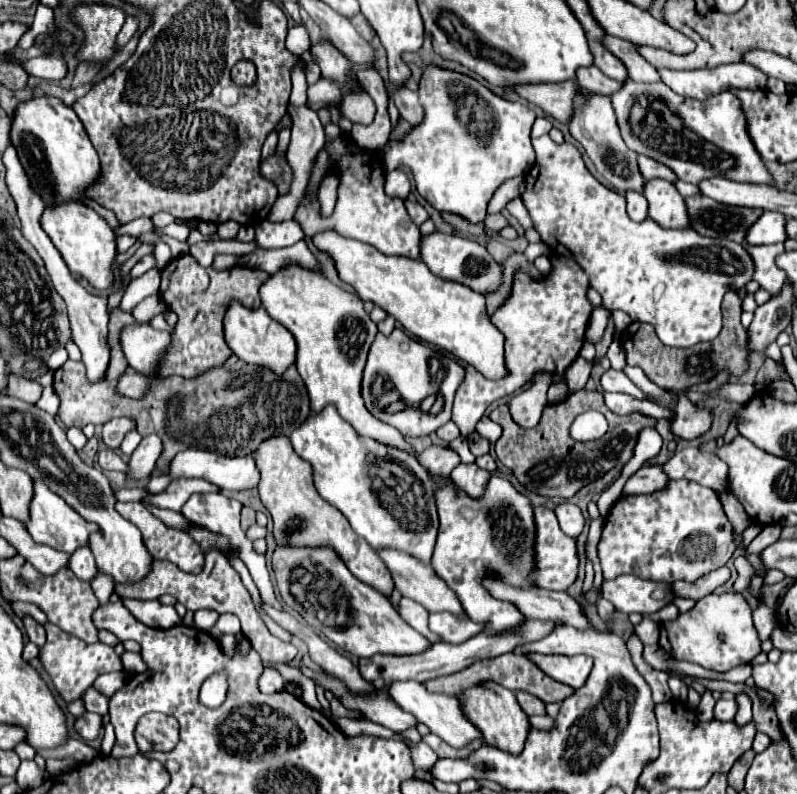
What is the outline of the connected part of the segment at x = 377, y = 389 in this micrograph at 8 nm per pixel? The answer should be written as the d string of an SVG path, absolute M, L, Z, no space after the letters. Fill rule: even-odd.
M396 328L390 336L376 336L364 368L362 396L378 420L392 424L406 438L426 436L450 420L452 400L464 374L466 370L450 354L424 346Z

